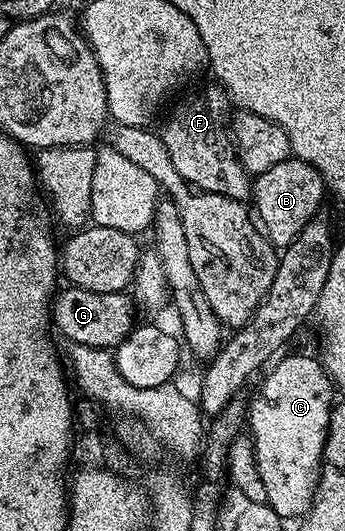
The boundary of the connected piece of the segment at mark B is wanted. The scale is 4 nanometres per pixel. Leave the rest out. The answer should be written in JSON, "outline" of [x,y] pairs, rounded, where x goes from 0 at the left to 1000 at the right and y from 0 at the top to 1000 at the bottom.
{"outline":[[[858,298],[809,305],[809,313],[786,313],[786,320],[754,326],[728,347],[728,384],[742,412],[806,471],[829,467],[872,439],[878,426],[890,426],[890,418],[928,401],[919,397],[930,392],[939,369],[948,369],[948,356],[925,320],[907,309]]]}

